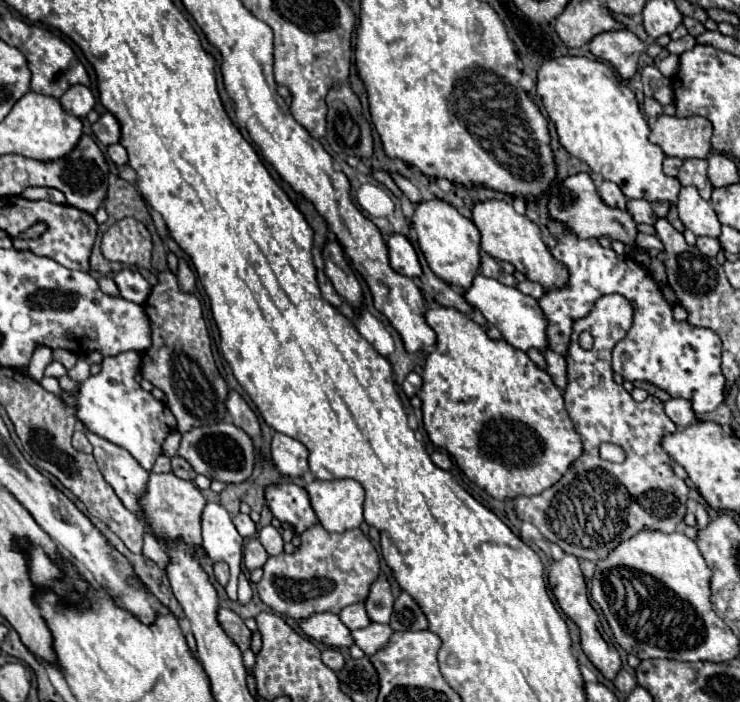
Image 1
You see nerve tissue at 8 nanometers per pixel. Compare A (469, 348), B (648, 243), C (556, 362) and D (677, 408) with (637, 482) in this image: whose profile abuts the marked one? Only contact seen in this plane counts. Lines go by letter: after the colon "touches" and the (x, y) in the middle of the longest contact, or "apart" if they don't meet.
A: touches (572, 462)
B: apart
C: touches (567, 373)
D: touches (668, 416)

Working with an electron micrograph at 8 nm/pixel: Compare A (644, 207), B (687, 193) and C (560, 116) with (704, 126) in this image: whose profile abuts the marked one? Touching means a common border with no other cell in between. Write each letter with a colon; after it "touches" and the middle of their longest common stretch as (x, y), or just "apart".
A: apart
B: apart
C: touches (654, 143)

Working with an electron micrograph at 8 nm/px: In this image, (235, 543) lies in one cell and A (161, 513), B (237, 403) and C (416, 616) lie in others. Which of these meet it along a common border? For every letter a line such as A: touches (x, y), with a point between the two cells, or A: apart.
A: touches (200, 522)
B: apart
C: apart

